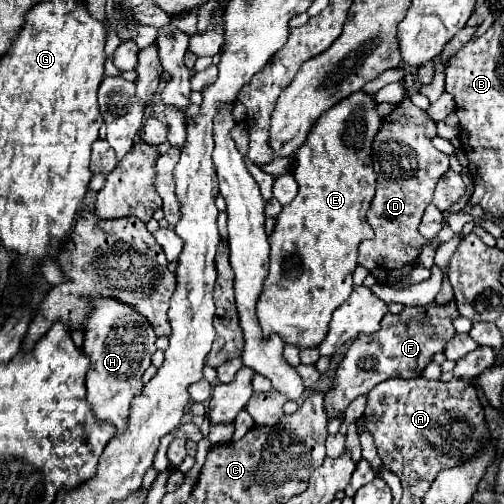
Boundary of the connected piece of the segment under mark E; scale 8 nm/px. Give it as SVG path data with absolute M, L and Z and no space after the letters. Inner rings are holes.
M357 91L325 111L311 127L307 141L297 149L293 175L299 183L299 193L277 215L275 229L269 237L271 267L257 299L257 319L265 339L277 333L283 343L295 345L297 349L319 347L329 329L331 313L349 299L353 291L351 275L357 265L357 245L373 237L373 229L367 225L365 215L375 195L377 177L371 163L371 141L377 127L381 127L381 117L375 113L373 97Z

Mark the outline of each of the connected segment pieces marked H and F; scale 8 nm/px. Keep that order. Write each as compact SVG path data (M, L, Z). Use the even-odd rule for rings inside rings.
M97 301L97 309L85 327L83 351L91 359L91 369L87 373L87 403L101 423L111 423L115 435L121 435L127 425L129 409L133 397L143 391L143 373L151 365L151 355L155 353L155 333L153 327L133 313L127 305L119 301Z
M453 299L443 305L433 301L423 307L403 307L403 311L397 315L385 313L381 321L381 329L369 335L361 333L361 337L357 337L349 345L345 357L339 361L339 367L335 371L335 383L325 393L325 411L329 419L335 419L341 413L345 413L347 405L355 397L367 395L375 385L387 379L421 377L425 367L433 361L433 357L437 353L443 353L449 339L455 335L453 321L457 317L459 311Z

